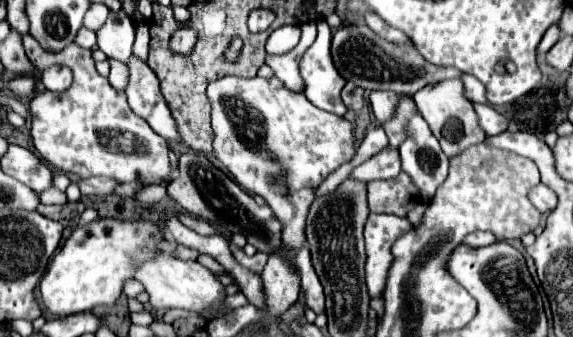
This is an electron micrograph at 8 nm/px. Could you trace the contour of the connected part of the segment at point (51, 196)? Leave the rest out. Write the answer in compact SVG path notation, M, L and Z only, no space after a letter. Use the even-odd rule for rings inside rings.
M49 188L49 190L41 192L39 196L41 196L41 202L43 204L67 204L65 192L59 192L57 188Z

